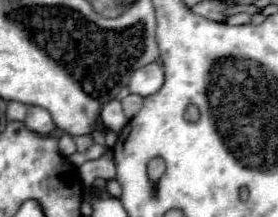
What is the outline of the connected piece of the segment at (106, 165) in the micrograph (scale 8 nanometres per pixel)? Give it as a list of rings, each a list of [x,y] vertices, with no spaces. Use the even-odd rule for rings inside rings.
[[[111,151],[111,155],[105,155],[96,161],[86,161],[86,165],[82,165],[80,169],[78,169],[78,173],[80,173],[80,179],[82,179],[82,183],[86,185],[86,187],[90,187],[92,185],[92,181],[94,179],[114,179],[116,176],[116,168],[113,160],[113,152]]]

